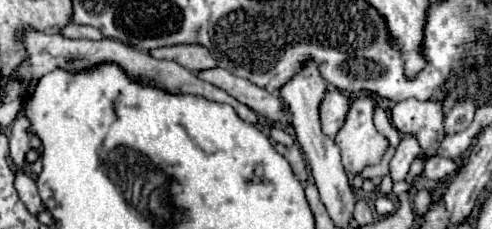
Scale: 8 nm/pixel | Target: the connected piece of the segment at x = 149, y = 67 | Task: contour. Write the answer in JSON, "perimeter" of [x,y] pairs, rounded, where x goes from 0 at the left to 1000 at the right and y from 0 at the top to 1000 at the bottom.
{"perimeter":[[[65,122],[45,140],[41,157],[49,166],[57,236],[61,236],[61,262],[49,271],[33,306],[41,323],[41,349],[53,349],[53,358],[57,349],[77,349],[93,314],[106,314],[110,297],[134,297],[134,314],[171,314],[171,306],[183,306],[183,297],[191,297],[199,279],[228,271],[228,279],[240,279],[256,314],[256,332],[264,332],[264,349],[272,349],[280,367],[329,384],[341,410],[394,410],[394,419],[411,419],[411,428],[431,437],[431,445],[467,454],[496,533],[508,533],[508,541],[524,533],[524,498],[516,480],[508,480],[504,463],[496,463],[492,445],[484,445],[480,428],[459,410],[455,393],[447,393],[439,376],[407,349],[398,323],[390,323],[382,297],[366,288],[362,271],[354,271],[354,262],[317,262],[301,227],[289,227],[280,210],[248,192],[244,175],[228,175],[228,166],[207,166],[199,183],[187,183],[187,175],[142,175],[142,166],[130,166],[126,148],[93,157],[85,140],[77,140],[77,131],[65,131]]]}

